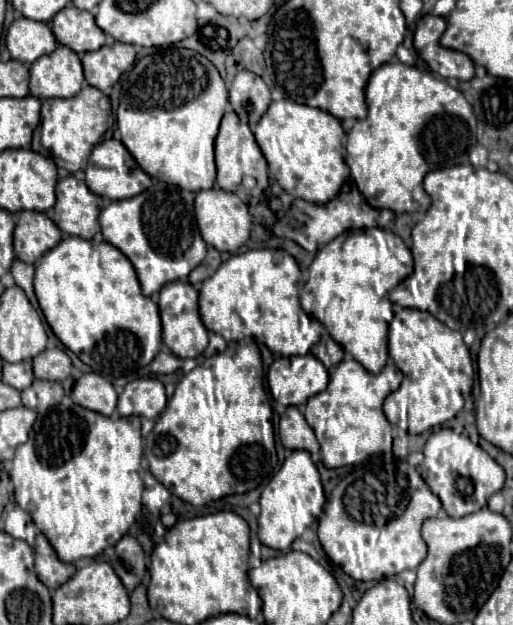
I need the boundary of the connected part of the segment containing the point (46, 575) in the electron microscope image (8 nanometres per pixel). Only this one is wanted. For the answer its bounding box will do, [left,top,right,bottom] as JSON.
[34,534,76,592]

